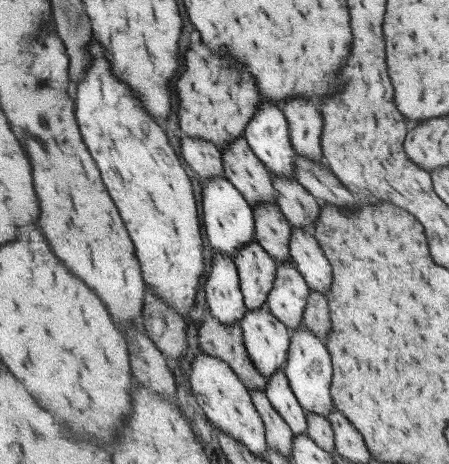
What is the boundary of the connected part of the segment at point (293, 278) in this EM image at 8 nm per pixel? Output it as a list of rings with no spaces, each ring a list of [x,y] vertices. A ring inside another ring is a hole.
[[[291,259],[290,262],[279,262],[265,306],[291,332],[304,324],[304,310],[310,291]]]

